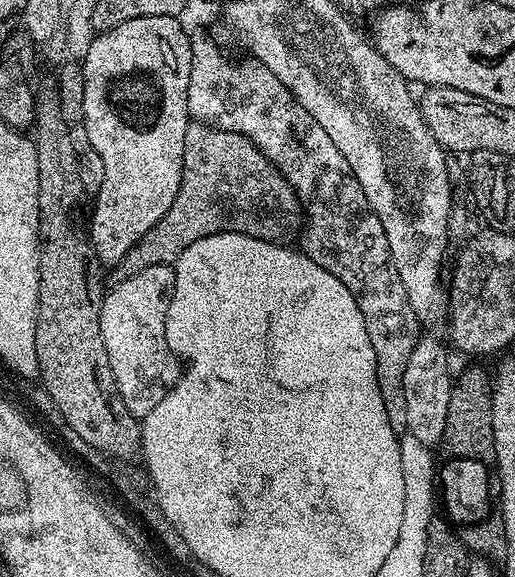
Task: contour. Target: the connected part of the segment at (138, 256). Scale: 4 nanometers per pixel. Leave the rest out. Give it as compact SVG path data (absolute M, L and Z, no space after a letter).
M194 121L184 137L182 180L172 209L124 253L112 275L121 281L140 273L140 269L148 269L148 265L173 265L188 245L220 233L240 233L260 241L290 245L299 238L303 226L304 212L297 193L248 137Z

